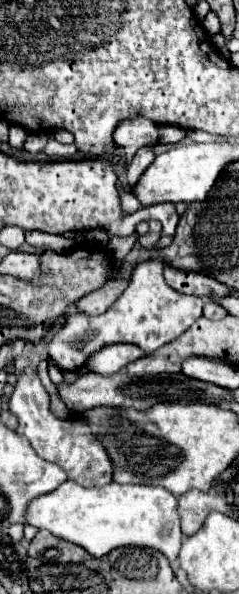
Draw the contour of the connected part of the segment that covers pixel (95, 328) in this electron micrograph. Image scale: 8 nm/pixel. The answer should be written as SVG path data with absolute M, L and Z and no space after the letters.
M154 257L138 263L126 291L102 315L88 317L80 313L76 305L70 307L64 327L54 335L48 345L48 355L54 359L56 367L62 371L76 371L86 363L88 355L98 351L98 347L110 343L134 343L150 355L158 347L182 335L182 331L186 331L202 315L202 299L182 295L168 287L162 277L162 269L164 263Z

